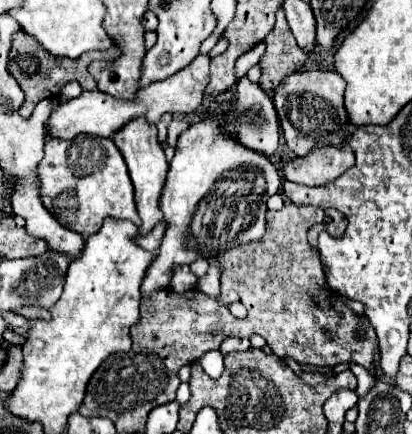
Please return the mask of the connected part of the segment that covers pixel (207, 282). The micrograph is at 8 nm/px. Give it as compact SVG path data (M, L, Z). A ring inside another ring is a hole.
M211 259L209 261L209 271L205 277L199 279L197 289L201 293L205 293L207 297L219 297L219 269L217 269L217 261Z

